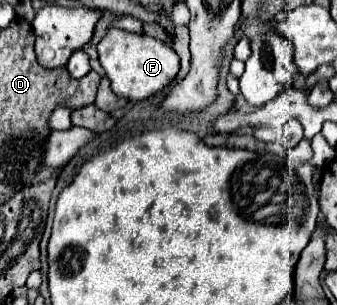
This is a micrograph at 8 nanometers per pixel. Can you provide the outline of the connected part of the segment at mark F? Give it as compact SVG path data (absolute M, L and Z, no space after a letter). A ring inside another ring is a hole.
M111 28L99 42L97 52L99 62L105 68L107 78L111 80L111 90L119 98L127 98L133 102L147 100L159 94L179 74L179 56L175 54L175 50L163 40L157 40L147 34L139 36L119 28Z

